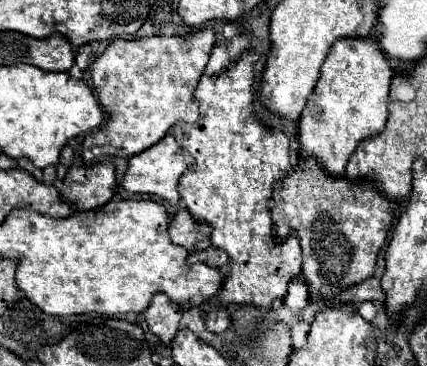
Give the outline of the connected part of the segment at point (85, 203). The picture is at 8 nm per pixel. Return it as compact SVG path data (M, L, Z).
M104 161L94 163L90 167L88 177L80 183L66 177L60 193L78 211L88 211L108 203L116 193L114 187L116 187L116 167L112 161Z

